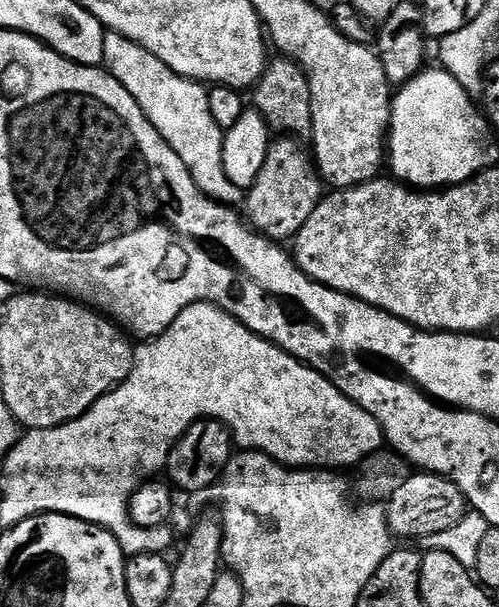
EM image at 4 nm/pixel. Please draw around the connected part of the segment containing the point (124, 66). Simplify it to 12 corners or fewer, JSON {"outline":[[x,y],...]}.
{"outline":[[131,39],[104,64],[202,191],[237,207],[209,89]]}

